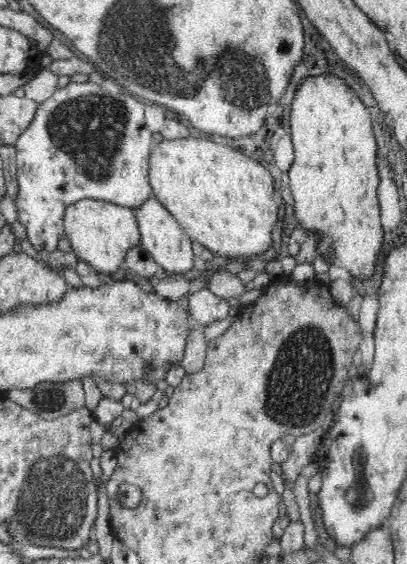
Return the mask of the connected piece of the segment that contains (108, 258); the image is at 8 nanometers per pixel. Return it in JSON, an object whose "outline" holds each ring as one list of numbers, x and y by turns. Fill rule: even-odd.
{"outline":[[86,198,67,205,63,215,63,228,64,235,71,242,73,253,78,260,89,263,92,271,96,271,105,278,117,271,128,250,139,246,141,242,134,209,108,201]]}

